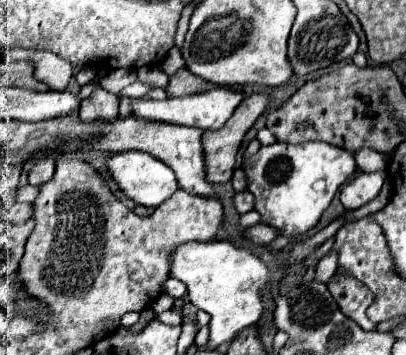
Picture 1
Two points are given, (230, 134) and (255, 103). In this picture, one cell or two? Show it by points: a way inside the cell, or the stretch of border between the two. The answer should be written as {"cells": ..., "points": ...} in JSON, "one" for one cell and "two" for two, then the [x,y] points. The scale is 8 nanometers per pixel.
{"cells":"one","points":[[243,117]]}

